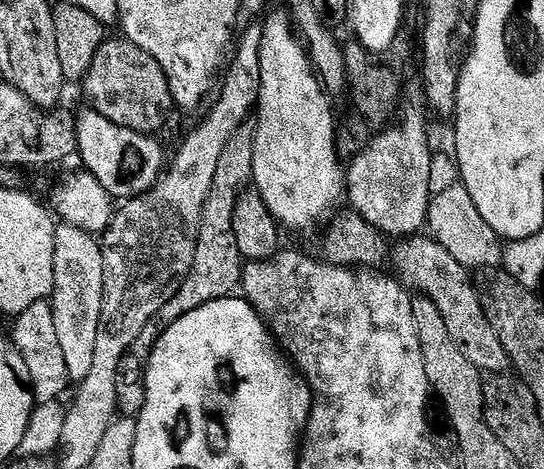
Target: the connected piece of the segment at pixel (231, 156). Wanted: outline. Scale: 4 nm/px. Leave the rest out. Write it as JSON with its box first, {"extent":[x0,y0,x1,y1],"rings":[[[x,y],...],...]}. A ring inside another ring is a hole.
{"extent":[114,122,253,417],"rings":[[[245,122],[232,135],[230,142],[226,142],[226,150],[222,150],[222,156],[218,158],[217,169],[214,170],[214,178],[210,182],[208,197],[202,206],[200,223],[197,224],[194,233],[192,265],[188,267],[182,279],[175,285],[171,295],[159,305],[155,317],[149,320],[146,327],[140,331],[138,338],[128,349],[127,356],[120,360],[120,365],[116,371],[114,390],[116,391],[116,407],[123,415],[135,417],[142,410],[145,361],[159,340],[161,332],[168,325],[174,323],[178,318],[182,318],[186,313],[192,312],[198,306],[210,300],[220,300],[223,296],[233,295],[241,283],[242,257],[232,230],[232,209],[234,209],[234,201],[252,179],[253,135],[253,125]]]}

